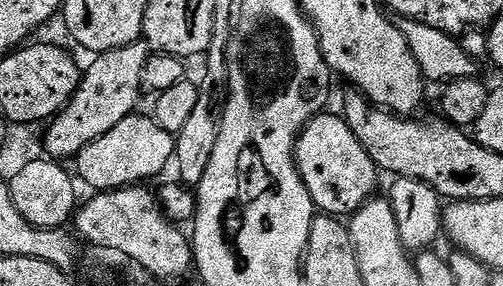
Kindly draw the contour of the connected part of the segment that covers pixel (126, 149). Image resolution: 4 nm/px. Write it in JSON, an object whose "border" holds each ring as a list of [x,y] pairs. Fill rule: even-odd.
{"border":[[[132,113],[125,117],[125,121],[113,125],[109,133],[81,149],[77,156],[80,175],[78,178],[83,178],[92,187],[92,192],[117,191],[120,187],[143,185],[151,181],[147,179],[172,166],[176,136],[165,133],[165,129],[161,129],[161,125],[157,125],[154,118],[147,116],[146,119],[139,114]]]}

